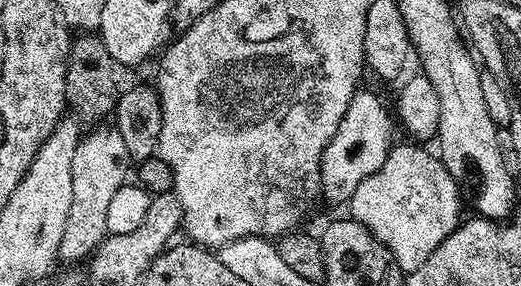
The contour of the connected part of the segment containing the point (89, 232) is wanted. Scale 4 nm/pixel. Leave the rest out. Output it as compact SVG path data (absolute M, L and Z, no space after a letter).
M98 124L95 125L93 128L87 129L90 130L81 135L79 137L78 143L76 144L76 153L72 156L72 205L70 205L68 211L68 220L64 223L64 236L60 240L60 248L58 249L58 256L59 259L66 264L78 264L74 262L78 262L81 258L87 259L90 255L94 253L99 245L103 241L105 241L108 235L108 200L112 200L112 196L116 196L116 192L118 189L124 185L127 185L128 178L126 178L126 173L131 173L132 170L132 160L128 156L128 147L124 145L124 140L120 136L120 132L113 124Z

